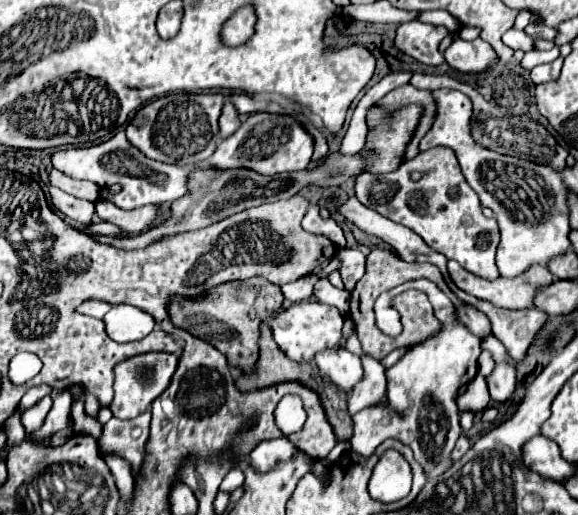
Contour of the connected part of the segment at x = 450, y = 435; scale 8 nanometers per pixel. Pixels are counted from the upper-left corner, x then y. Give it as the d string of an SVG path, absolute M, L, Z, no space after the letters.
M428 279L408 281L398 285L386 293L382 293L374 305L376 311L376 325L390 337L402 333L400 313L392 309L392 299L402 291L418 289L424 291L428 301L434 307L434 315L444 321L444 329L436 335L426 339L420 345L414 345L410 353L406 353L396 365L386 369L388 379L388 407L376 405L368 407L354 415L354 435L352 435L352 449L360 455L372 455L376 447L384 439L398 439L400 443L408 445L414 451L416 461L422 465L424 475L428 479L442 475L452 465L450 453L460 437L462 429L458 423L458 407L456 395L458 389L470 383L478 373L478 355L480 355L480 337L470 333L464 325L456 321L452 301Z

